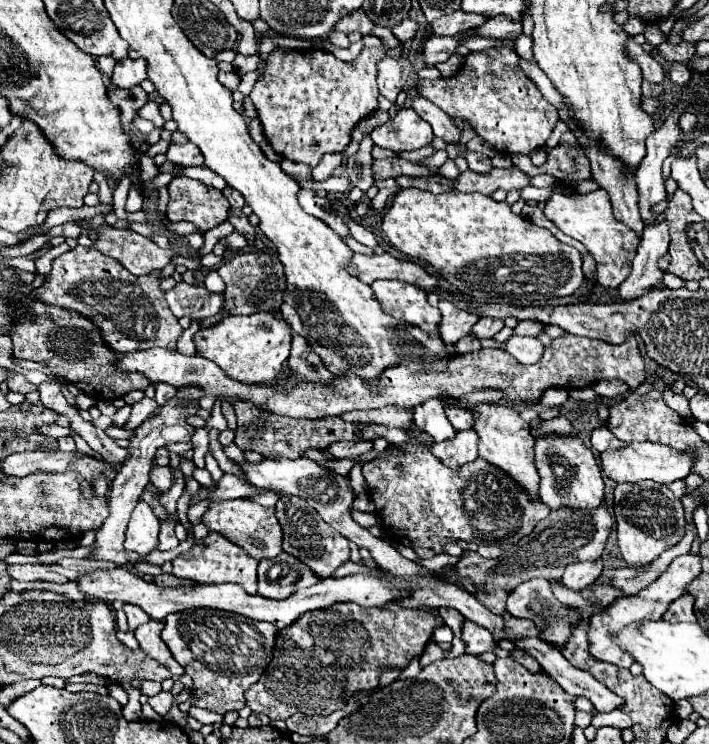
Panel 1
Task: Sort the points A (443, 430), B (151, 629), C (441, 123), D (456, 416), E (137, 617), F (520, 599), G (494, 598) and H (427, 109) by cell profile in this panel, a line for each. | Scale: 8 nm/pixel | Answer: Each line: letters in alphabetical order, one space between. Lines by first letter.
A
B
C H
D
E
F
G

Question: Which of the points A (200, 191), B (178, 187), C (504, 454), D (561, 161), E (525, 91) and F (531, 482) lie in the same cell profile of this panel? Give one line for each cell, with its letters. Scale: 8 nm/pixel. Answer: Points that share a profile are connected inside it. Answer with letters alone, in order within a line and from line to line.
A B
C F
D
E

